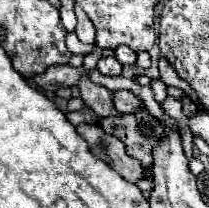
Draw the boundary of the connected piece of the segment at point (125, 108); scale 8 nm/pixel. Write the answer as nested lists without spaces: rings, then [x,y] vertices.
[[[119,90],[119,92],[115,92],[113,102],[115,102],[115,108],[121,114],[133,114],[133,112],[137,112],[137,110],[143,108],[141,98],[137,98],[131,90]]]

